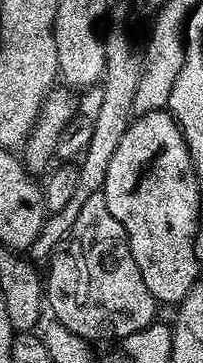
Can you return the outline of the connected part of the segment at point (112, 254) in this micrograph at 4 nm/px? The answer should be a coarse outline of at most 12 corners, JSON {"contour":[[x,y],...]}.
{"contour":[[102,192],[50,256],[44,301],[89,343],[155,320]]}

